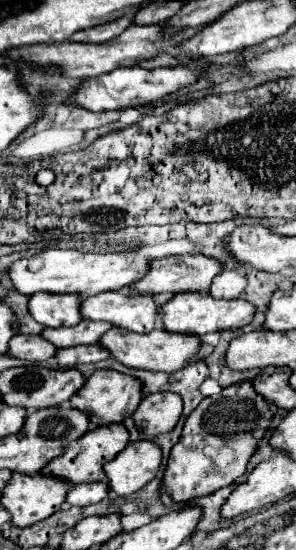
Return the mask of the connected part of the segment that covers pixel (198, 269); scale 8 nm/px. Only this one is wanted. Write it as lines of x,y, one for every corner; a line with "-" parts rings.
172,255
156,259
150,273
132,285
138,293
184,293
206,291
222,271
222,263
206,255

